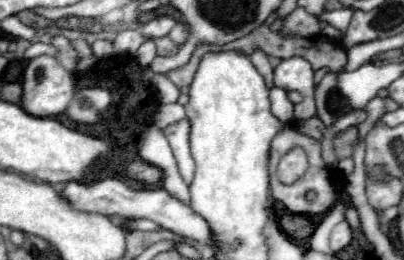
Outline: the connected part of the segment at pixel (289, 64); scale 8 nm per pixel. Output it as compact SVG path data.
M299 56L281 60L281 64L275 68L275 86L283 90L297 90L305 100L311 100L315 90L311 64Z

